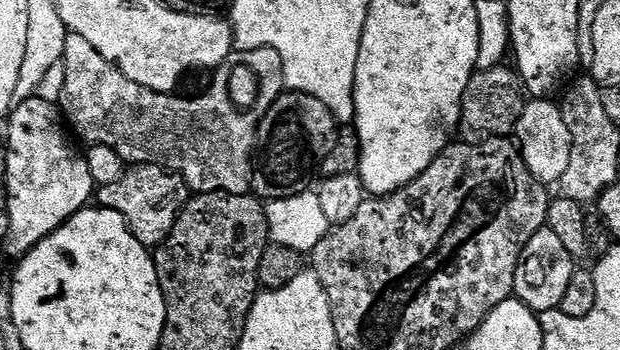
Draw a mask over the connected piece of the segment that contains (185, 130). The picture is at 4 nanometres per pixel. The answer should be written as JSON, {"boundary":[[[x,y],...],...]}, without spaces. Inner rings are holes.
{"boundary":[[[69,33],[66,39],[63,63],[66,67],[66,83],[58,102],[59,112],[67,128],[77,133],[88,145],[110,147],[118,151],[125,163],[132,165],[160,165],[178,174],[193,194],[229,193],[242,195],[252,193],[252,170],[256,132],[260,121],[281,93],[285,92],[282,55],[273,49],[242,49],[233,51],[211,74],[212,82],[205,93],[197,97],[176,97],[172,93],[159,93],[134,83],[125,73],[112,64],[82,35]]]}

